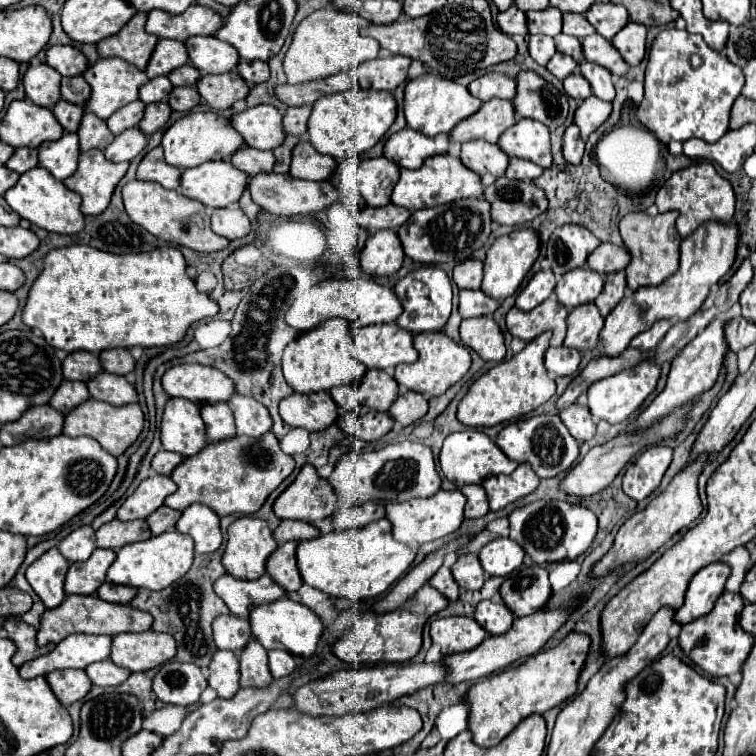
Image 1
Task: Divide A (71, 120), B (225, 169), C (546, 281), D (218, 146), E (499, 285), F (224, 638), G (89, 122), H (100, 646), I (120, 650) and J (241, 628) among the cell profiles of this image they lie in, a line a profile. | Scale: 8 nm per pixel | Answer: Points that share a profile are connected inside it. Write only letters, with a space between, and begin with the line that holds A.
A
B
C
D
E
F J
G
H
I

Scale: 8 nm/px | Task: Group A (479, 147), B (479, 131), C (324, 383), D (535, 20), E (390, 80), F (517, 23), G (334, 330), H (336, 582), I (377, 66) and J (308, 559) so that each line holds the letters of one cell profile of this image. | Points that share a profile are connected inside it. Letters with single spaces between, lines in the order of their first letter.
A
B
C G
D
E I
F
H J

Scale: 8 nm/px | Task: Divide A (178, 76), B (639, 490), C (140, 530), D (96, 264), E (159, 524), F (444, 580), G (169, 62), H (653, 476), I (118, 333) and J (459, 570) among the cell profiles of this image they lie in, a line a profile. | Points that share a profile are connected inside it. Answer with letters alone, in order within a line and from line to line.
A
B H
C
D I
E
F
G
J

